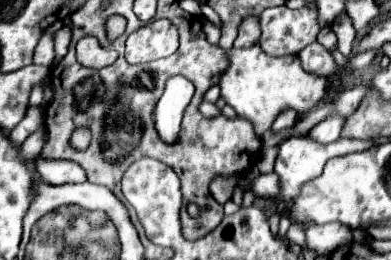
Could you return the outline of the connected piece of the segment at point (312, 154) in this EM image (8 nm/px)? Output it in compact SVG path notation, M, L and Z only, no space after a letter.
M308 132L300 134L300 136L290 136L290 138L286 138L286 140L280 144L280 148L278 148L276 166L274 166L274 172L280 176L280 186L282 186L282 196L280 196L280 198L282 198L282 200L292 200L308 180L312 180L312 178L316 178L318 174L322 174L322 168L324 168L324 164L326 164L330 158L363 151L375 146L372 140L347 138L339 138L330 144L320 144L320 142L312 140L312 138L308 136Z

